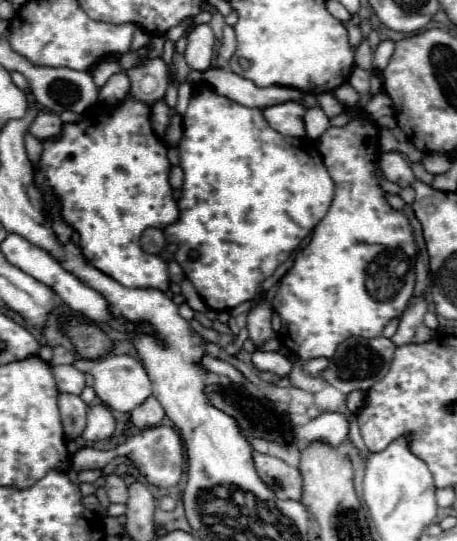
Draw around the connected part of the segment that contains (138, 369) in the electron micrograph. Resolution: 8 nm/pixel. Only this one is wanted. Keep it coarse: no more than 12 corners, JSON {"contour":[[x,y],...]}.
{"contour":[[133,356],[75,358],[93,374],[103,404],[131,412],[151,396],[151,380]]}

